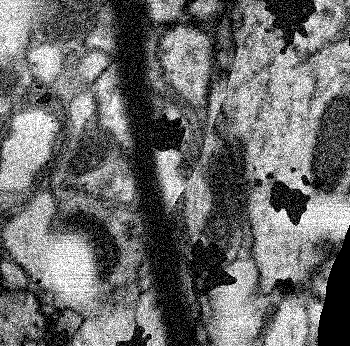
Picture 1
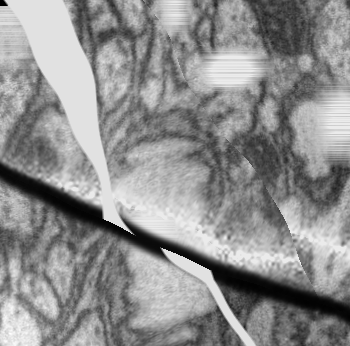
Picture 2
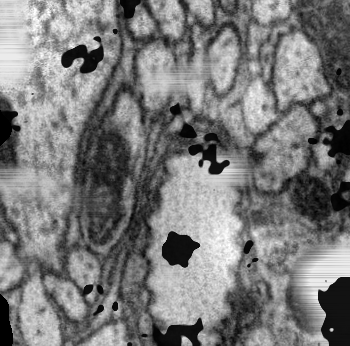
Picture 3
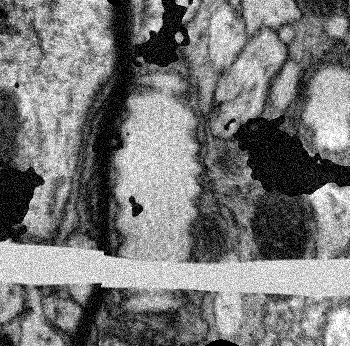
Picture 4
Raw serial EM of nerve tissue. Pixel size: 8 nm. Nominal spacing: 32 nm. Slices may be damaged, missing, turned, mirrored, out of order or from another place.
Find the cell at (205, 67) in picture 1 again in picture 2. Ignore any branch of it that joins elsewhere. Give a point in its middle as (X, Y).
(114, 67)

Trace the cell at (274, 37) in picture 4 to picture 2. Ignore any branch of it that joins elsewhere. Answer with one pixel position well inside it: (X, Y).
(231, 113)

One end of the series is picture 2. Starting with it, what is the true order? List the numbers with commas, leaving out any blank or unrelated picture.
2, 4, 3, 1

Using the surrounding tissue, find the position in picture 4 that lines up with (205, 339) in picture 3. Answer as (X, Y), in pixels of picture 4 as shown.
(173, 300)

